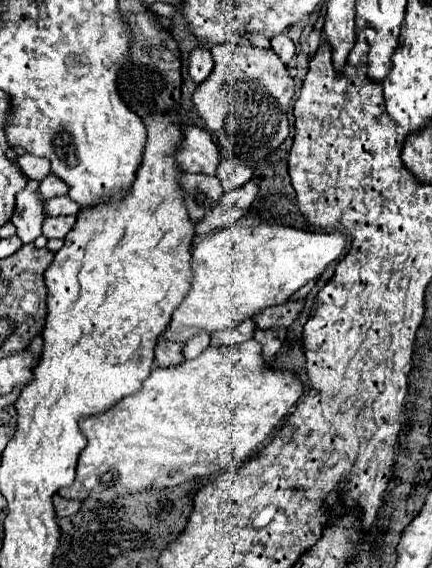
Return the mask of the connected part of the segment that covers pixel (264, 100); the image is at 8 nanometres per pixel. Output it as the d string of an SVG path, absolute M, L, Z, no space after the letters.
M222 43L214 47L210 53L214 57L214 69L210 77L196 87L192 101L200 117L208 125L208 129L218 137L220 145L228 151L230 157L236 157L244 163L262 163L288 137L286 113L288 113L288 103L294 95L294 79L290 77L286 65L272 49L264 51L264 49L252 49L250 45L234 47L234 43Z

